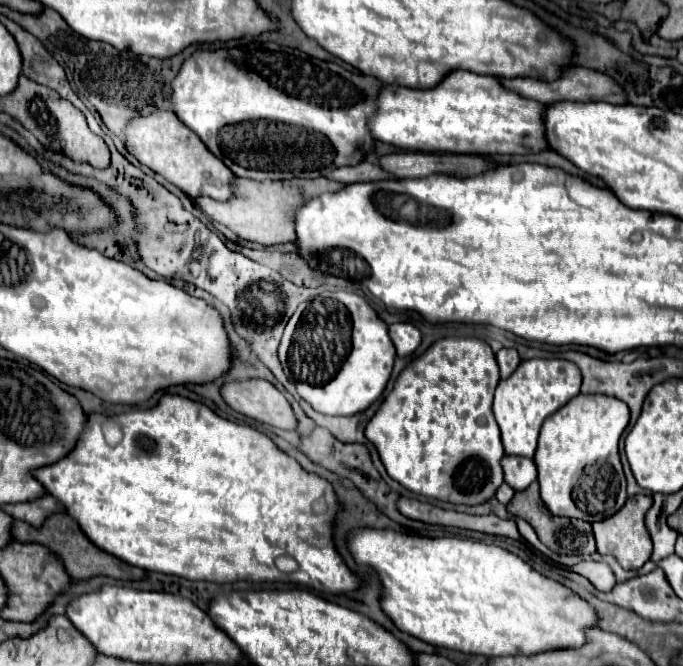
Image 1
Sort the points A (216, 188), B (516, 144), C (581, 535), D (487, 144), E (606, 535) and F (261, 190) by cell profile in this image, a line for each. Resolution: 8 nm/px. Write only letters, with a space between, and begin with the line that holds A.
A
B D
C
E
F

